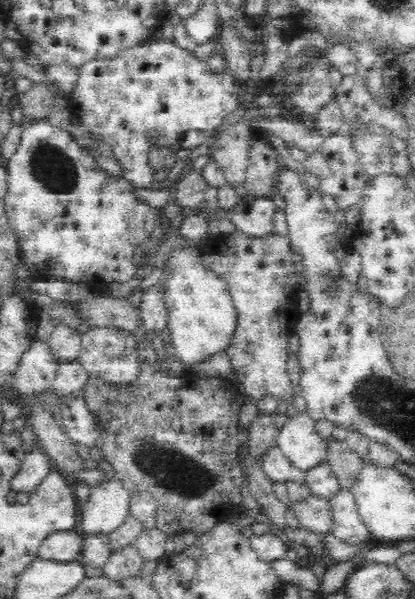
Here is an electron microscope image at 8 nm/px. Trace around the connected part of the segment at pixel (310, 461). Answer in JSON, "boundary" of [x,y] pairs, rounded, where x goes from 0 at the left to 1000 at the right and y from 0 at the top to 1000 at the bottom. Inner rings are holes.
{"boundary":[[[737,686],[692,698],[684,708],[675,713],[670,725],[660,728],[660,741],[675,750],[684,765],[694,766],[694,771],[704,775],[704,780],[735,786],[742,781],[783,768],[783,736],[773,733],[757,718],[759,703],[754,703]]]}

